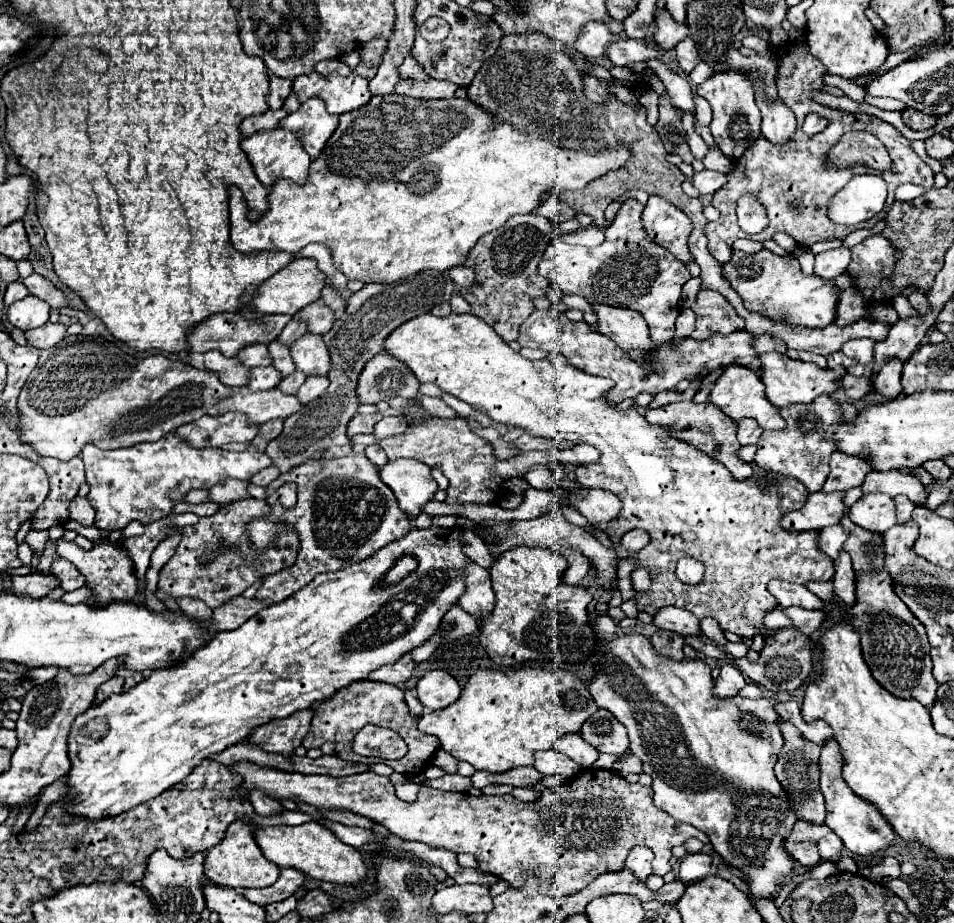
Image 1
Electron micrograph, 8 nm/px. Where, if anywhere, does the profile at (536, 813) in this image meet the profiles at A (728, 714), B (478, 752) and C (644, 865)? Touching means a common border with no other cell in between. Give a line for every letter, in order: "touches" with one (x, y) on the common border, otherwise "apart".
A: touches (676, 818)
B: apart
C: touches (642, 846)

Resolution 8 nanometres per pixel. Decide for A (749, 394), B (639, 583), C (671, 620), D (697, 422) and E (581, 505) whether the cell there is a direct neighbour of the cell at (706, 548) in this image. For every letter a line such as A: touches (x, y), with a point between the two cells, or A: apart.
A: apart
B: touches (648, 575)
C: touches (678, 607)
D: touches (695, 447)
E: touches (614, 495)

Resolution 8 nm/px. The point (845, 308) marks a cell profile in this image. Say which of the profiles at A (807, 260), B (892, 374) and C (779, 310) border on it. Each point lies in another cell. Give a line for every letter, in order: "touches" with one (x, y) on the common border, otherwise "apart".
A: apart
B: apart
C: touches (836, 307)

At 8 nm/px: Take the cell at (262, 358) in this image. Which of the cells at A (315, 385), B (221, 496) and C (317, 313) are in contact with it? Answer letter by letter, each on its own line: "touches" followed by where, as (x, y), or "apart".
A: apart
B: apart
C: apart

